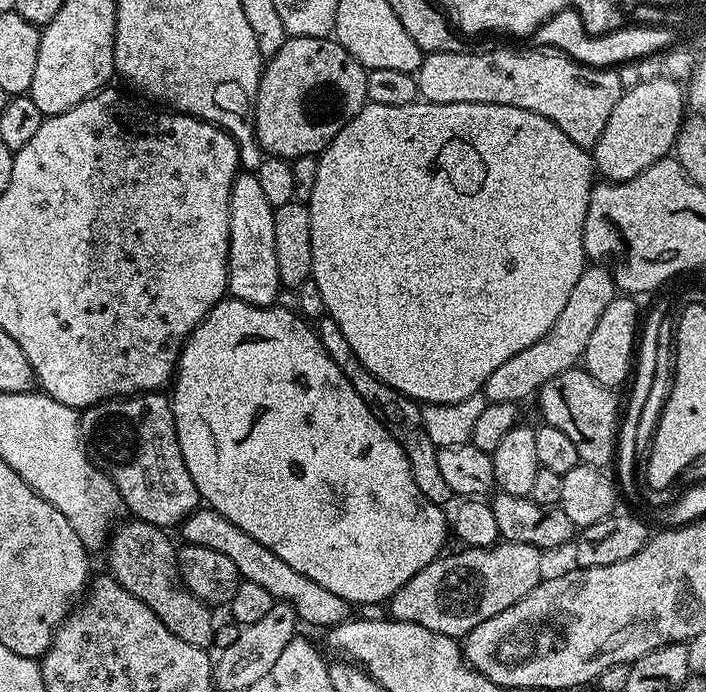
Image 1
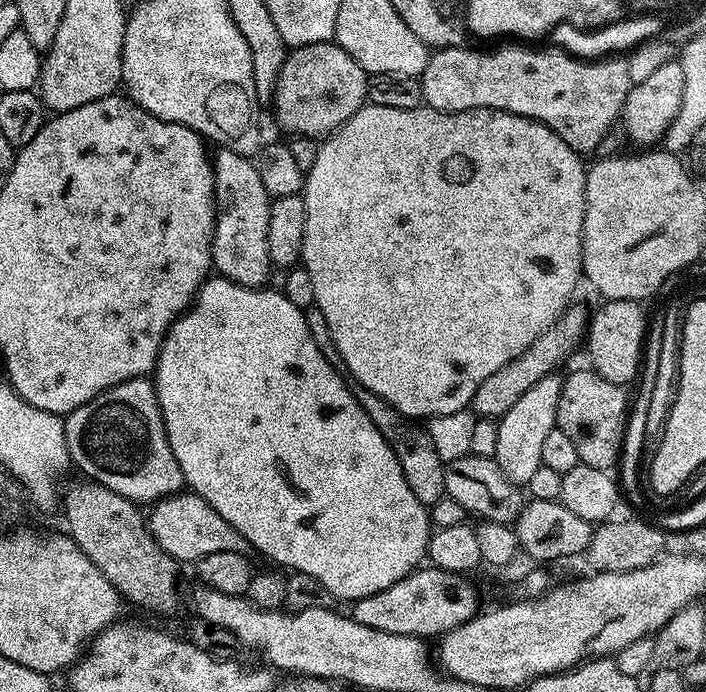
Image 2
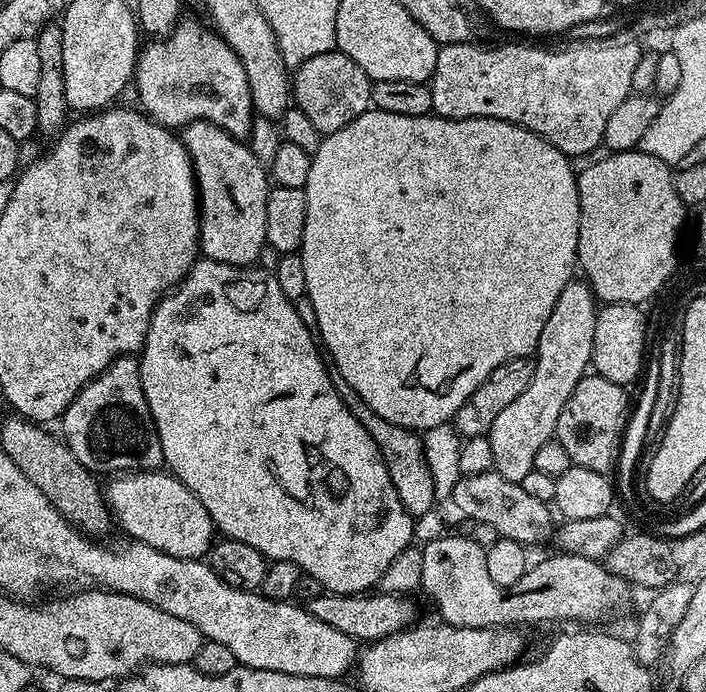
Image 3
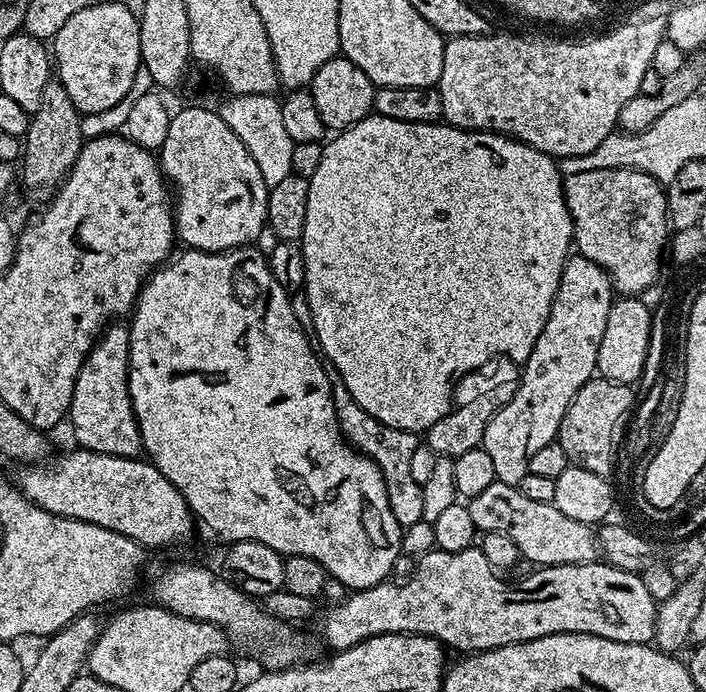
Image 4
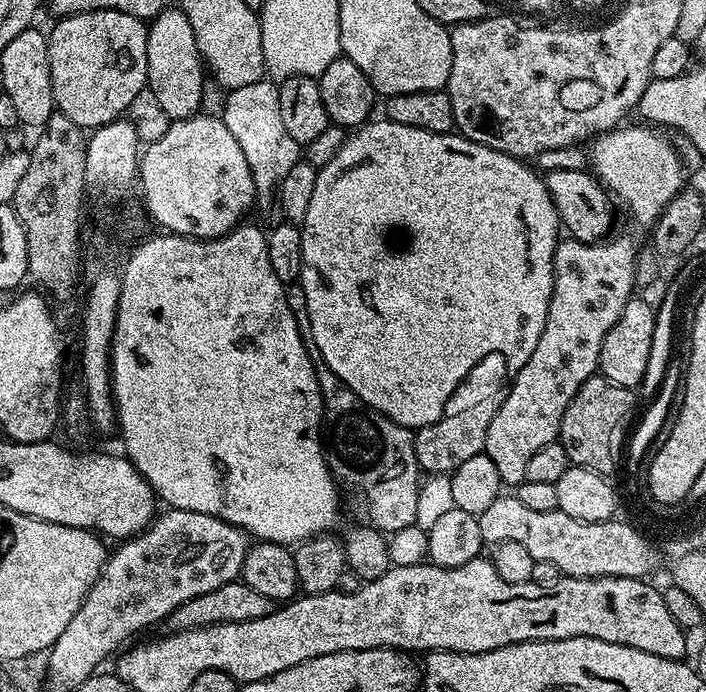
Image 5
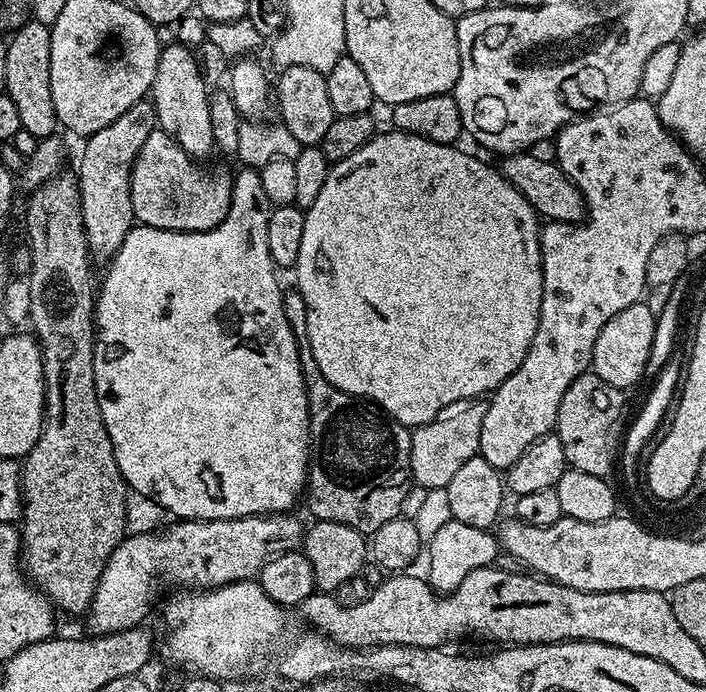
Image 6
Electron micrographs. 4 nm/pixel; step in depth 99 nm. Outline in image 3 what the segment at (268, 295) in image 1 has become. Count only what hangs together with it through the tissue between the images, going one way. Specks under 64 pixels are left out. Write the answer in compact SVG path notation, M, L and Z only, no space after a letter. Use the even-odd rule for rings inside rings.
M192 120L185 124L182 139L192 159L200 201L199 251L214 262L233 264L239 268L255 265L259 251L266 245L266 198L270 191L270 176L265 165L243 139L205 120Z

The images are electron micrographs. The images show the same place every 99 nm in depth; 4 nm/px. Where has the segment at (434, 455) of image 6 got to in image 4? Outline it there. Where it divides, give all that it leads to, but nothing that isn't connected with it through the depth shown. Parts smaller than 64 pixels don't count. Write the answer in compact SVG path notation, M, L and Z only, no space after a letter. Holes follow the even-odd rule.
M498 356L487 360L472 372L467 372L456 386L455 407L428 428L426 439L429 450L437 457L455 458L466 454L466 450L481 447L490 418L494 418L494 414L498 414L498 410L502 410L502 406L506 406L506 402L514 398L520 385L521 371L521 365L517 361L508 356Z

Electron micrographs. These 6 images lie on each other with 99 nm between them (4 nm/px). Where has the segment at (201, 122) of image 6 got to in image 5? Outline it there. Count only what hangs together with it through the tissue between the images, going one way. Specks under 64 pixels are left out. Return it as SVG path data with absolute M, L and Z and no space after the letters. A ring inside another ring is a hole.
M173 6L164 9L162 14L158 14L147 25L148 37L146 38L146 70L148 71L148 83L146 85L147 91L152 91L152 96L156 99L156 104L162 111L168 115L169 121L185 120L188 116L195 116L201 111L200 103L204 100L204 76L206 78L206 65L200 57L200 51L198 50L198 42L194 42L194 30L190 30L190 18L186 18L186 14L178 6Z

